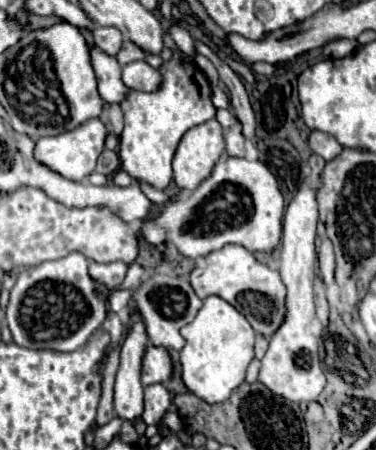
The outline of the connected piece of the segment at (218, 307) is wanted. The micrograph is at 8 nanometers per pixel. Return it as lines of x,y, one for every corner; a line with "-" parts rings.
208,296
198,316
186,324
180,334
186,346
180,350
182,382
188,392
196,394
208,404
220,404
230,400
232,392
244,384
246,368
254,360
254,330
248,320
220,296

